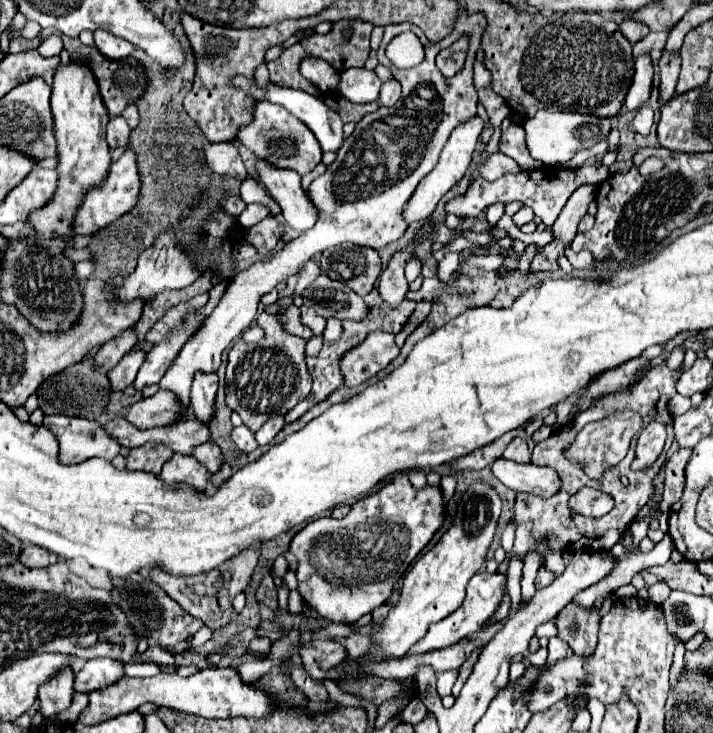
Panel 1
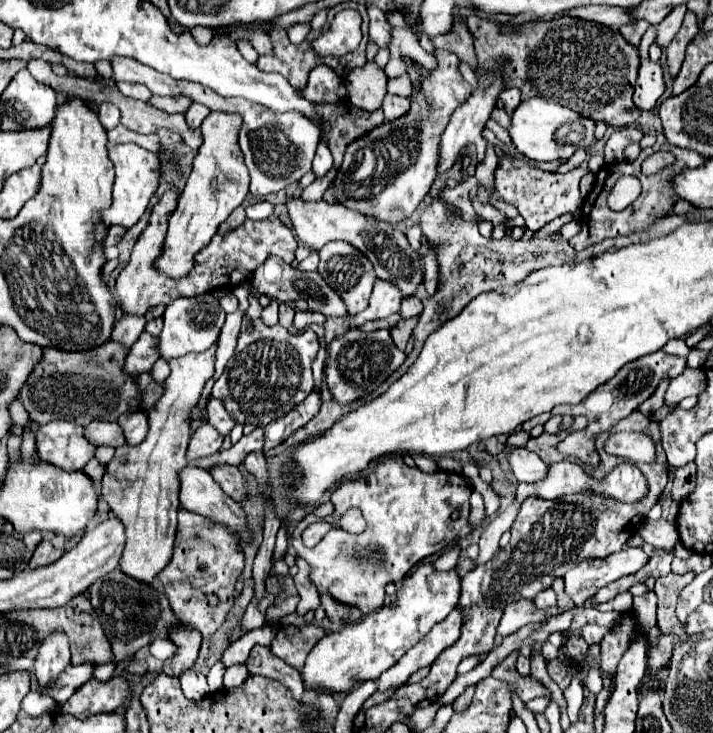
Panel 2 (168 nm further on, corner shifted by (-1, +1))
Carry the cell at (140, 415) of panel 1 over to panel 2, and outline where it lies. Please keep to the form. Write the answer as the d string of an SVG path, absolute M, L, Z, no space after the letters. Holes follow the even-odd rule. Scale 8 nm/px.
M146 411L124 413L118 417L118 423L124 429L128 445L138 445L148 435L148 413Z

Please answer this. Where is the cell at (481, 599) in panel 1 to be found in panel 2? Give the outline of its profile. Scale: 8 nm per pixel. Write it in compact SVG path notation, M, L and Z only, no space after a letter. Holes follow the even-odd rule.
M456 607L444 621L436 623L422 641L418 641L410 651L406 651L406 655L394 667L390 667L384 675L380 675L378 691L400 687L408 681L408 677L414 671L422 667L430 667L432 661L446 647L458 641L464 625L464 613L466 613L464 607Z

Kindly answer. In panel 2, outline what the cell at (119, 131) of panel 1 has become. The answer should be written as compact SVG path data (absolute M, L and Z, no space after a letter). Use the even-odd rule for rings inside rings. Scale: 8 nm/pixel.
M102 103L98 109L98 117L104 129L114 129L120 123L120 109L116 109L112 103Z

